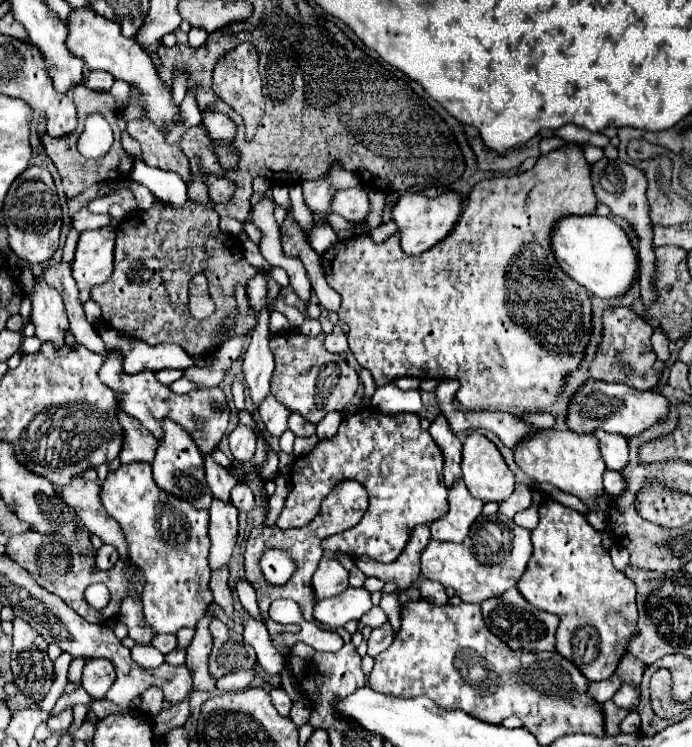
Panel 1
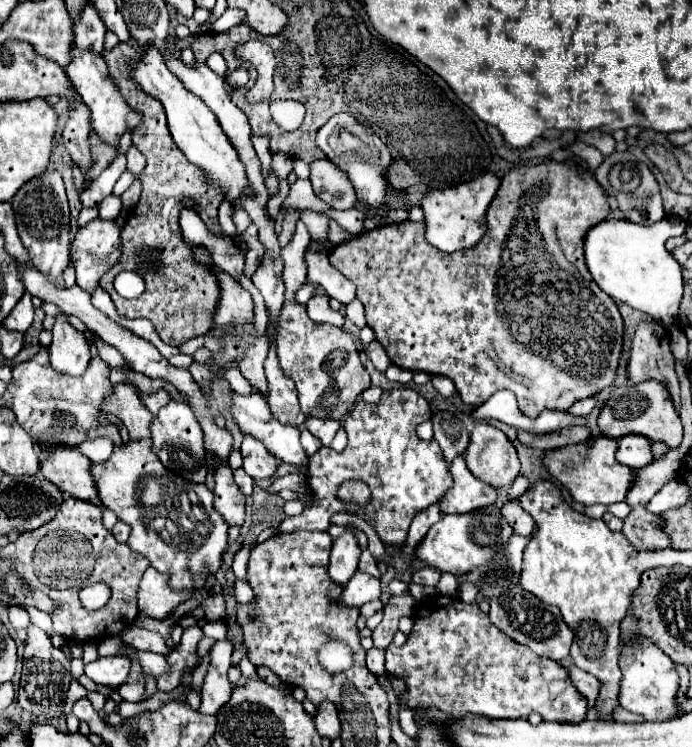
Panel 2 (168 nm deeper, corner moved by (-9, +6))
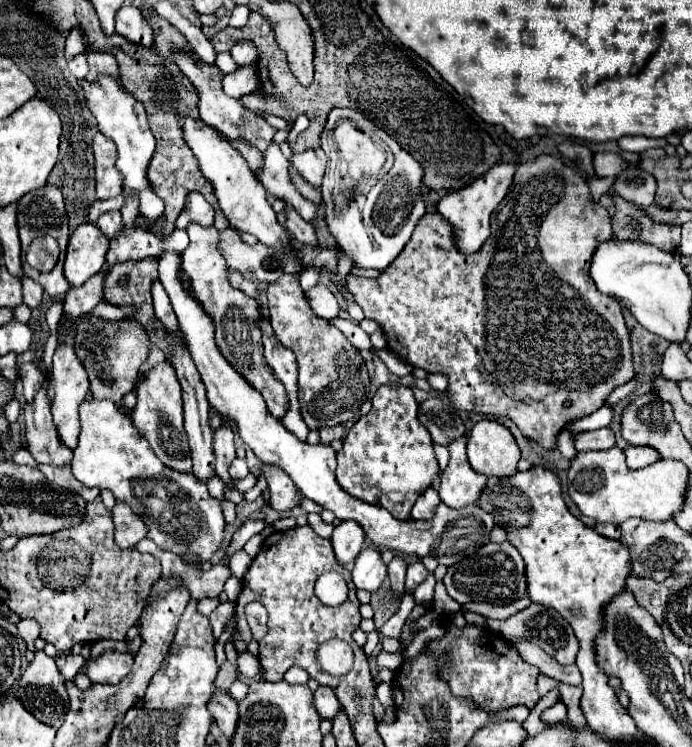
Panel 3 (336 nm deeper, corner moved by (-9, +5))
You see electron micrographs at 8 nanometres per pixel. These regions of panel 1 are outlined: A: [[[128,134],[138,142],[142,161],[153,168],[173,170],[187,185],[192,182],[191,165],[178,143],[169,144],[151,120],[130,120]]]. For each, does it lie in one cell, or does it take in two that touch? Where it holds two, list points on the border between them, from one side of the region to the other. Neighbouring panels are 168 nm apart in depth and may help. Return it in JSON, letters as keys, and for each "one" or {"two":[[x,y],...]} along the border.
{"A":"one"}

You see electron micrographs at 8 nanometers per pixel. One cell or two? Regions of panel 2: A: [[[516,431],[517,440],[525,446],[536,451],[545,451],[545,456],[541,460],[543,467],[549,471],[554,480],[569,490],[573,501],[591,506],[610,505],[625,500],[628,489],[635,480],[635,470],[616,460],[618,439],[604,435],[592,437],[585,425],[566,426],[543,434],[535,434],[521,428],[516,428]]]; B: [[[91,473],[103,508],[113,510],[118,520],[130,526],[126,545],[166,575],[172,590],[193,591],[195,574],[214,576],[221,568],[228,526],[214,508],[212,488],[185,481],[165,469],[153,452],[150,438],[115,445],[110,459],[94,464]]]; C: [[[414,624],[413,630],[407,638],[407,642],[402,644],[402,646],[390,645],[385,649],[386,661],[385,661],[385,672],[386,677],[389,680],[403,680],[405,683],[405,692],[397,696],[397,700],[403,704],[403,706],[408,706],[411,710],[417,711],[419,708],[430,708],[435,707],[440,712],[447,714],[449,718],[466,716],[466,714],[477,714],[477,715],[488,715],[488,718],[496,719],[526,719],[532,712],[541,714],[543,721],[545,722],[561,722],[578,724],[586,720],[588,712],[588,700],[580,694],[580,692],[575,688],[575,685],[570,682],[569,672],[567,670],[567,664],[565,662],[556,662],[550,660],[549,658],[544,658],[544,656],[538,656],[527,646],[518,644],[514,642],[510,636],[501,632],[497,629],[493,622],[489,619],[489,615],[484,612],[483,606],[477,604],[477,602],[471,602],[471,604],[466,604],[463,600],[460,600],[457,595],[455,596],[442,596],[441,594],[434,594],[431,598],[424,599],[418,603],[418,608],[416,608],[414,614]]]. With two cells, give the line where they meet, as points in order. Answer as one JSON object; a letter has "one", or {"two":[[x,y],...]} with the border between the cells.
{"A":{"two":[[591,436],[587,441],[562,445],[545,451]]},"B":"one","C":"one"}

